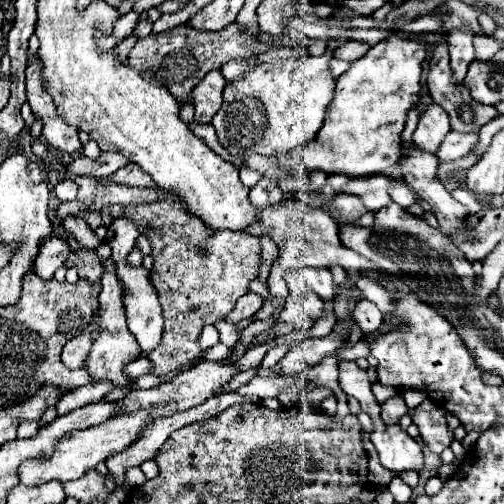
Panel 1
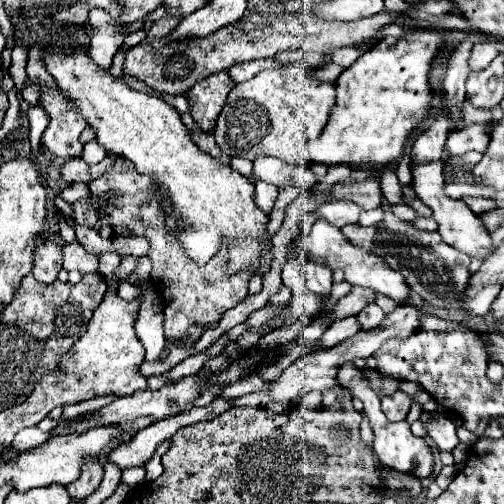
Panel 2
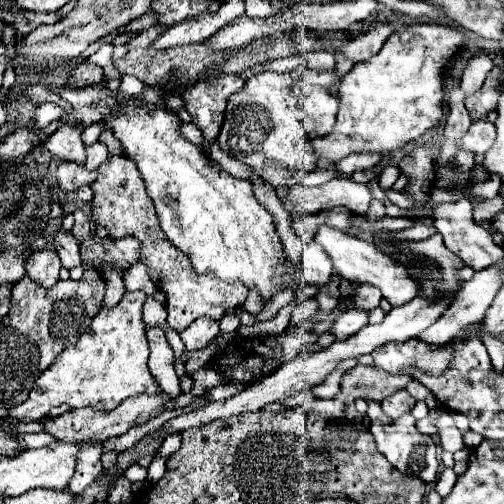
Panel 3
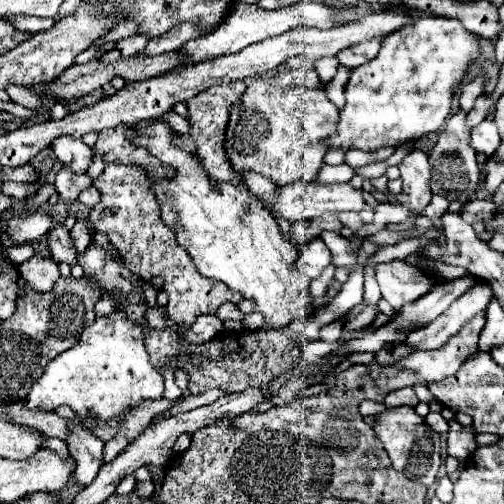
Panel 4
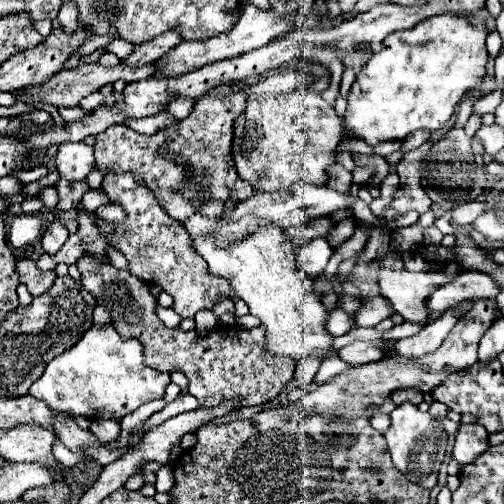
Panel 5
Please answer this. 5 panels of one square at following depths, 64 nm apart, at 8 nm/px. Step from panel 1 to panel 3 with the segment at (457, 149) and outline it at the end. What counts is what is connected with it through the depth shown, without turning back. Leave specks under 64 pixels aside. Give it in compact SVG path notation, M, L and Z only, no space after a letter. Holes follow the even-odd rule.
M478 120L470 126L470 130L462 138L462 148L476 152L476 154L486 154L490 146L496 140L496 128L488 120Z

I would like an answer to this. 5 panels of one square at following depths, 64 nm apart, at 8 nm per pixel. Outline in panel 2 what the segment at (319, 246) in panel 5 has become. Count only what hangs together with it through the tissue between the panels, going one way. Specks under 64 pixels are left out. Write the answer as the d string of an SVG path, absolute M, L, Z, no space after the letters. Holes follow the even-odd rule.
M306 262L304 266L304 280L306 286L316 294L328 294L332 286L332 272L316 262Z

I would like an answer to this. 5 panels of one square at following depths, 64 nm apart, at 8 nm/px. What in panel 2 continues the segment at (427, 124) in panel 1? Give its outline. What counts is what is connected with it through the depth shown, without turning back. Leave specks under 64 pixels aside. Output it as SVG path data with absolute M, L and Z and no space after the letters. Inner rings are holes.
M444 116L432 120L430 128L418 134L418 138L410 150L408 166L414 168L416 164L428 164L428 162L440 160L446 138L448 138L448 120Z

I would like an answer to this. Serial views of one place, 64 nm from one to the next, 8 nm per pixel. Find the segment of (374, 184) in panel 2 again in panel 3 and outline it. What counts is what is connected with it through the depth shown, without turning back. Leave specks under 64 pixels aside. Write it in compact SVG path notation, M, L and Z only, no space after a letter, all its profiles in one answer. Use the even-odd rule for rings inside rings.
M338 178L322 186L296 184L288 188L288 194L282 200L282 204L290 214L298 216L318 214L336 206L356 212L358 216L366 216L370 198L372 192L368 184L358 184L352 178Z

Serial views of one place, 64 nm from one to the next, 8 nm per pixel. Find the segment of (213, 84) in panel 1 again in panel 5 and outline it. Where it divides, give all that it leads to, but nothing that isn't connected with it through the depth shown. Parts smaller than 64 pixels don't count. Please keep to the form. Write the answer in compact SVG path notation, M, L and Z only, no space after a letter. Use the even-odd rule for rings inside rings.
M242 90L224 98L204 94L202 98L198 98L194 110L184 120L180 120L176 126L162 128L156 134L138 134L124 124L114 124L112 128L96 134L96 164L102 176L132 172L148 190L154 192L156 200L176 222L184 222L190 214L196 212L210 218L222 216L222 210L226 210L226 200L244 202L254 194L252 186L238 178L232 160L232 128L234 120L244 112L244 108L246 98ZM162 144L166 144L166 150L176 156L174 160L158 152L158 146ZM174 190L182 190L184 198L176 196ZM196 196L208 202L204 202L204 206L192 206L190 200L186 200Z

